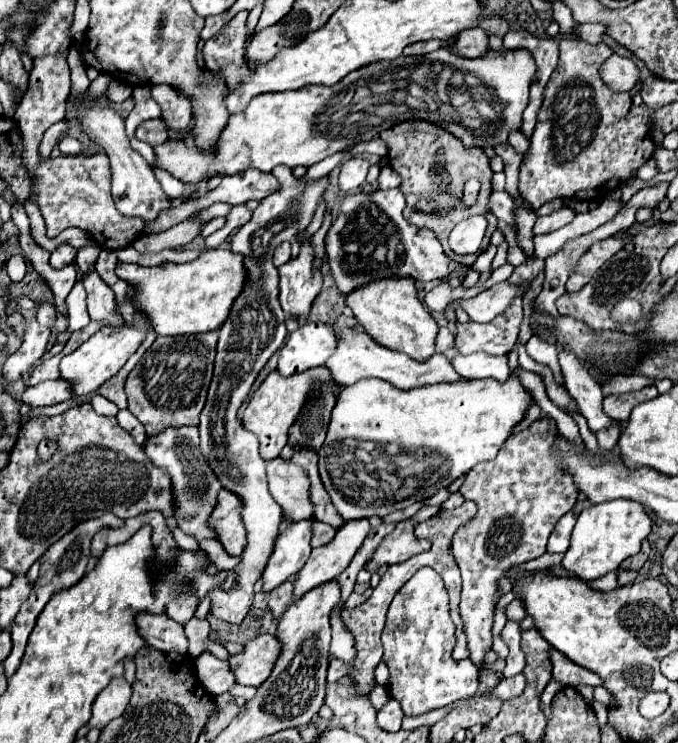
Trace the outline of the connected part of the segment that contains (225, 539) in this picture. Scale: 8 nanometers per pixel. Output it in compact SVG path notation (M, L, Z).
M221 489L217 507L211 513L211 525L219 533L219 543L225 547L229 555L239 555L247 545L247 529L241 519L243 501L233 491Z

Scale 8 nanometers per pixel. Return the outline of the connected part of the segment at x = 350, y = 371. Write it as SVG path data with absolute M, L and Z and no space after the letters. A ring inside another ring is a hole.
M341 329L341 333L343 333L343 341L339 341L339 349L327 359L327 365L325 365L325 367L331 369L335 381L341 387L347 387L347 385L357 383L357 381L367 379L367 377L385 379L399 389L413 389L413 387L421 387L421 385L449 383L449 381L463 379L443 355L433 355L425 361L415 361L413 357L407 357L401 351L393 351L393 349L387 349L387 347L379 345L369 335L347 333L347 329Z

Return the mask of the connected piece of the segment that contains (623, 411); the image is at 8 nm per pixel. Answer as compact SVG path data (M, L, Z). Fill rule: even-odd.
M649 385L649 387L643 387L639 391L633 391L633 393L623 393L623 395L607 395L603 399L603 413L609 415L611 419L617 419L617 421L627 421L629 415L631 415L631 409L643 401L649 401L649 399L655 399L659 395L657 387L655 385Z

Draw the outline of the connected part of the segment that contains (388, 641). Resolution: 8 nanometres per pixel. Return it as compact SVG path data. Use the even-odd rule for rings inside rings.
M421 567L419 573L415 573L393 597L391 607L387 611L387 623L383 629L383 663L389 667L389 685L387 691L393 699L401 703L401 709L407 717L417 717L427 711L445 707L457 699L463 699L467 695L473 695L479 687L479 671L475 671L475 665L471 665L469 659L455 661L451 657L453 645L455 645L455 625L449 617L449 597L447 589L443 585L443 579L431 569Z

